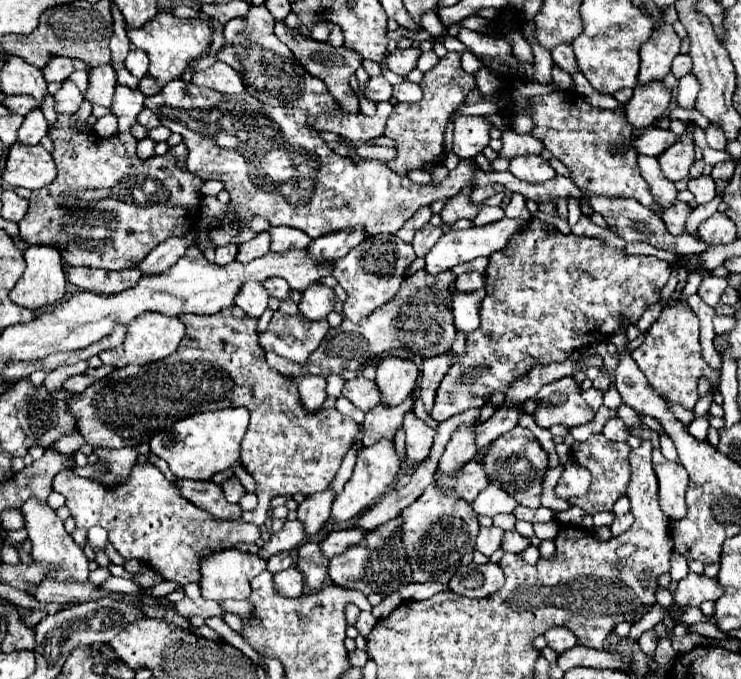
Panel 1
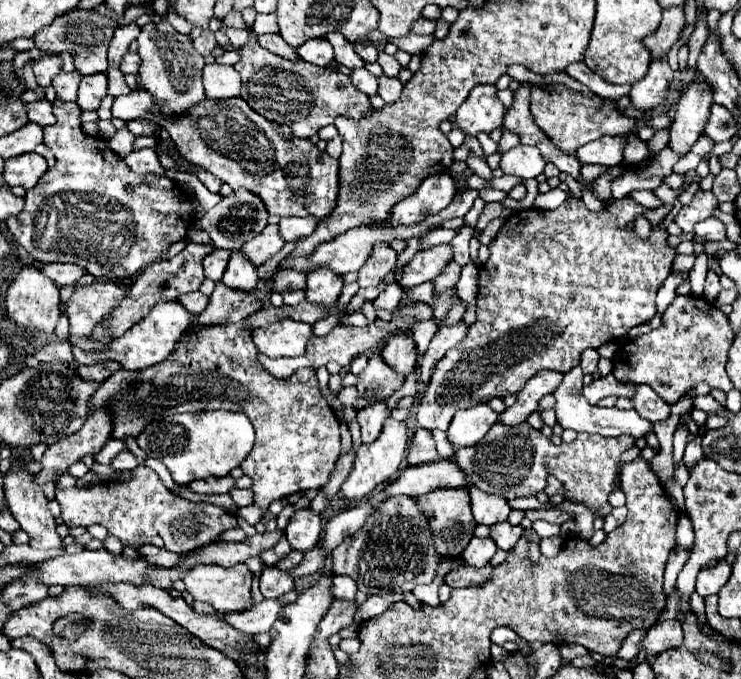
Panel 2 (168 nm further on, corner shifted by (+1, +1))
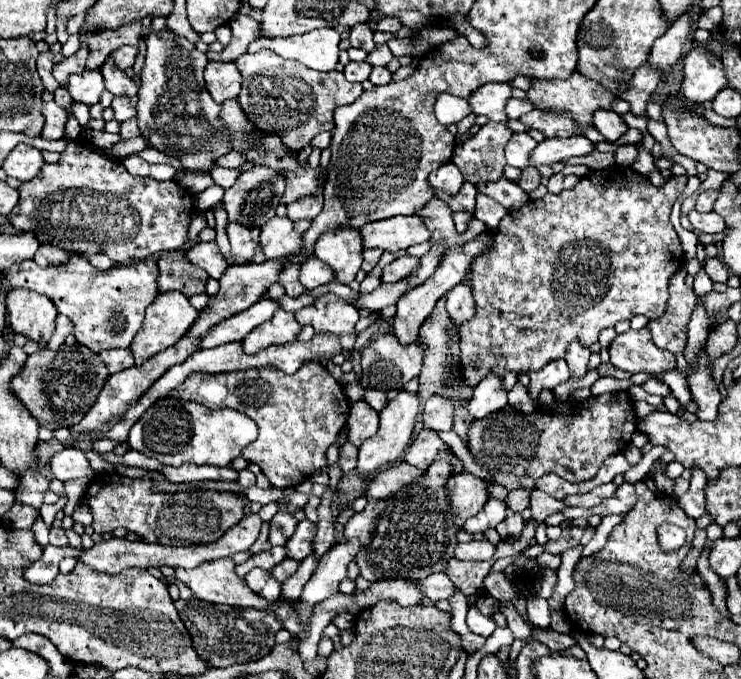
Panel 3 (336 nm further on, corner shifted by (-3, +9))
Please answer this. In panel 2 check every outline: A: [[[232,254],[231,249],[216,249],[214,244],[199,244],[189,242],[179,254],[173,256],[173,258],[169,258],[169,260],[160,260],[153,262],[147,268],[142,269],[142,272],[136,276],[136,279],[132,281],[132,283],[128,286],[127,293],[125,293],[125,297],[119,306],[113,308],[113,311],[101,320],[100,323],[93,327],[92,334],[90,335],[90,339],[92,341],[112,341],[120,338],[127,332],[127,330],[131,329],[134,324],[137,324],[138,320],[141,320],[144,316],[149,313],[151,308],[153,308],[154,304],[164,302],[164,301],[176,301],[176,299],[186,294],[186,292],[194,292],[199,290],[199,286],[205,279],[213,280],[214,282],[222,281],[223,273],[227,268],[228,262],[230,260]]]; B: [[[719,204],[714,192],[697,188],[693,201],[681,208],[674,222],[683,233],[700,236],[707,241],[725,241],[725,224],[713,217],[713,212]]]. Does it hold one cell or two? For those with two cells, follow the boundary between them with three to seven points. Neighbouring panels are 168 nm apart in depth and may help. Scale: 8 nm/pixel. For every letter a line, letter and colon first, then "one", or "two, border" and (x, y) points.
A: two, border (216, 249), (202, 261), (203, 274), (206, 278)
B: two, border (712, 215), (699, 221), (693, 227), (694, 234)

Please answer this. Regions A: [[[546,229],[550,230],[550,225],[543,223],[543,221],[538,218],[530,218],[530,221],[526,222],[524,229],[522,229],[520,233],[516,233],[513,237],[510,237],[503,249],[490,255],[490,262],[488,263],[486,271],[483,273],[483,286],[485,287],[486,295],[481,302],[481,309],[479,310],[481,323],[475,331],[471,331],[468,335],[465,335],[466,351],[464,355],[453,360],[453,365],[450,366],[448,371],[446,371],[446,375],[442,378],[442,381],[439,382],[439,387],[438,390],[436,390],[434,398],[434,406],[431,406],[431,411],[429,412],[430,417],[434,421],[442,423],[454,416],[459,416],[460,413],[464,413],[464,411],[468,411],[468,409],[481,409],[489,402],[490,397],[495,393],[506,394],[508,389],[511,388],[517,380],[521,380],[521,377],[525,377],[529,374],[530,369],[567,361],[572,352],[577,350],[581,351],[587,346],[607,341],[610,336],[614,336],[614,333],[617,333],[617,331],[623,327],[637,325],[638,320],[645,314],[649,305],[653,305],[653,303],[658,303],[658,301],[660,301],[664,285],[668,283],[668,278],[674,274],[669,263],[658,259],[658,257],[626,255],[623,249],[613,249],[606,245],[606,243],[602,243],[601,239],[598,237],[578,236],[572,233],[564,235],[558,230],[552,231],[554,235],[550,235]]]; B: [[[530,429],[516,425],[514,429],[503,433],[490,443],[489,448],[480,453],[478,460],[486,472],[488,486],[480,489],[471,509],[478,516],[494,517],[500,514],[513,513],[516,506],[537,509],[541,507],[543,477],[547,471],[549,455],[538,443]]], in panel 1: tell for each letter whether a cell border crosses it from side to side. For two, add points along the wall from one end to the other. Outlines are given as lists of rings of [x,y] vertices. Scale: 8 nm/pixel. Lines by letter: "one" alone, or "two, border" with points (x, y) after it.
A: one
B: two, border (489, 484), (493, 483), (501, 487), (518, 503)

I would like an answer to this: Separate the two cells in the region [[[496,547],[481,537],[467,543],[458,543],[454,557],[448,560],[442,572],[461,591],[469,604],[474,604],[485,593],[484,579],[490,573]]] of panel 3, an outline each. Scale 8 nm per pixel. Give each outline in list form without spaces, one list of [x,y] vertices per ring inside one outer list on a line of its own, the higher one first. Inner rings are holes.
[[[481,537],[472,539],[467,543],[458,543],[455,547],[454,557],[462,561],[488,561],[492,560],[496,547],[489,540]]]
[[[453,557],[448,560],[442,572],[461,591],[469,604],[474,604],[485,593],[484,579],[490,573],[493,560],[462,561]]]

